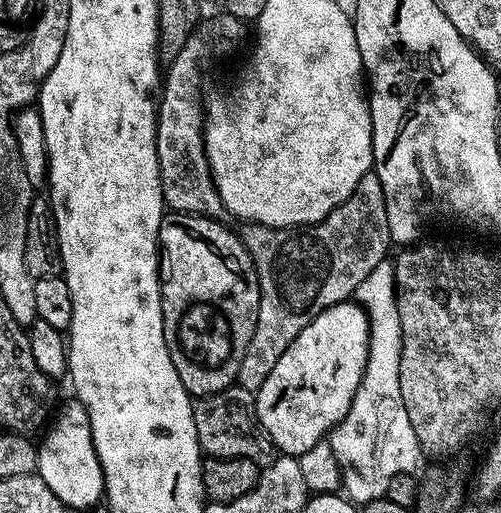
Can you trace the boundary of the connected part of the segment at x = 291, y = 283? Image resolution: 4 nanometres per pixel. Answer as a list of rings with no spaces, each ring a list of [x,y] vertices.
[[[376,172],[363,175],[363,179],[359,179],[359,187],[355,187],[352,195],[342,205],[335,207],[331,215],[327,215],[315,225],[302,225],[296,232],[252,223],[242,224],[240,228],[241,242],[245,244],[253,266],[257,268],[261,310],[257,316],[255,335],[243,355],[243,363],[239,363],[236,384],[256,391],[263,387],[263,382],[267,375],[271,375],[275,363],[279,363],[279,355],[283,355],[283,351],[291,347],[299,331],[303,331],[303,327],[307,327],[307,323],[311,323],[311,319],[315,319],[327,307],[350,300],[356,294],[359,283],[363,283],[363,279],[367,279],[367,275],[371,275],[371,271],[375,271],[375,267],[379,267],[379,263],[386,260],[388,253],[385,252],[391,249],[391,242],[383,183],[379,183]]]

